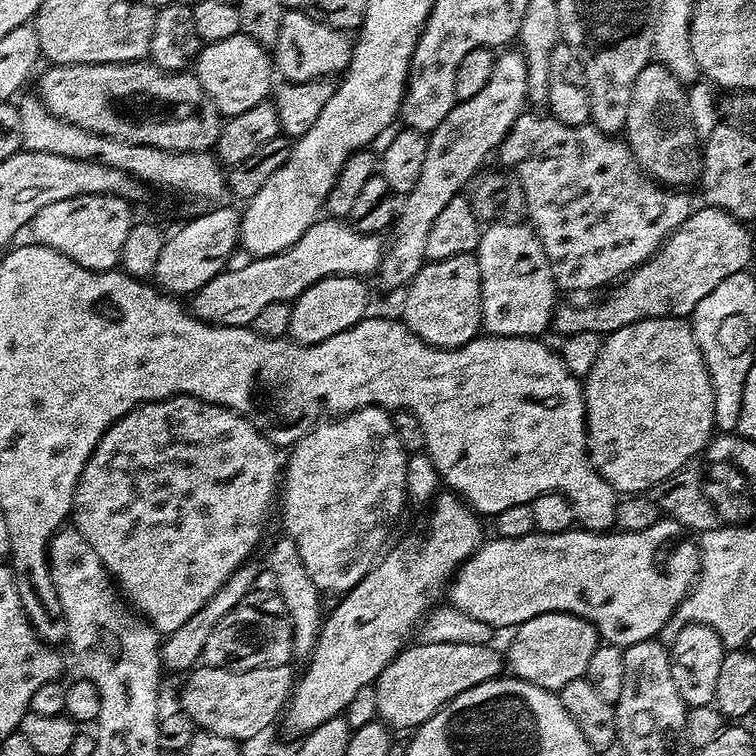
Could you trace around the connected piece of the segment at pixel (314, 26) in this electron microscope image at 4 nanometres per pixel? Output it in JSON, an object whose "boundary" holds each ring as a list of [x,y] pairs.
{"boundary":[[[285,11],[282,18],[282,30],[278,30],[278,38],[274,45],[274,68],[280,72],[285,81],[306,82],[307,80],[323,80],[343,73],[352,60],[353,41],[347,40],[345,33],[328,24],[320,24],[301,12]]]}

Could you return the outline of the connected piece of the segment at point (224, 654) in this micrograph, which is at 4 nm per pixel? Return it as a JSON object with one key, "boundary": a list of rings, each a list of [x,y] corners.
{"boundary":[[[250,594],[218,626],[214,634],[206,638],[202,657],[203,663],[210,668],[225,668],[231,672],[245,672],[266,666],[282,666],[293,659],[292,623],[286,606],[279,596]]]}

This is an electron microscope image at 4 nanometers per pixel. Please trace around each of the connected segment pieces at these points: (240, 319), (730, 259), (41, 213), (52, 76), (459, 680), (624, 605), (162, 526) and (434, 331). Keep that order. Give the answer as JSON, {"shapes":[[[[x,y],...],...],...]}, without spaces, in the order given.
{"shapes":[[[[321,218],[286,250],[269,256],[249,259],[249,264],[229,266],[206,286],[202,286],[190,297],[192,315],[208,324],[223,328],[247,328],[266,306],[273,302],[287,304],[300,297],[302,290],[314,286],[327,276],[359,276],[368,278],[380,267],[384,256],[385,241],[376,234],[359,232],[351,223],[340,218]]],[[[697,207],[649,260],[638,265],[615,286],[609,287],[599,297],[601,300],[597,304],[584,304],[581,308],[557,307],[554,328],[560,331],[561,337],[579,332],[607,334],[622,330],[622,326],[630,326],[639,320],[667,316],[691,317],[698,302],[702,302],[710,290],[726,282],[730,274],[738,274],[749,267],[748,263],[752,260],[752,236],[748,228],[745,221],[736,219],[729,212],[723,212],[721,208]]],[[[98,194],[50,202],[50,206],[42,206],[42,210],[38,210],[32,219],[31,239],[58,250],[58,254],[66,254],[66,258],[78,262],[78,266],[95,272],[110,272],[119,265],[122,245],[126,242],[126,234],[130,234],[132,229],[132,208],[133,205],[127,200]]],[[[151,62],[131,64],[53,64],[39,73],[38,99],[50,114],[69,120],[87,132],[97,132],[131,144],[145,144],[167,152],[206,152],[215,149],[222,117],[191,71],[164,72]]],[[[409,643],[382,670],[374,685],[378,694],[377,717],[389,729],[415,730],[425,724],[443,704],[458,694],[487,680],[497,679],[505,671],[506,660],[491,643],[482,645],[426,645]]],[[[661,518],[654,526],[650,526],[650,530],[638,530],[637,532],[573,530],[562,534],[546,534],[545,532],[535,531],[526,538],[492,538],[492,541],[489,539],[487,542],[481,543],[476,553],[456,569],[456,574],[450,581],[450,596],[452,592],[450,604],[455,608],[460,608],[466,614],[470,614],[470,617],[488,623],[493,630],[500,630],[500,628],[515,629],[516,625],[526,622],[538,614],[573,612],[576,616],[589,620],[596,627],[596,635],[603,643],[616,644],[619,648],[626,649],[634,642],[659,637],[660,631],[664,629],[666,622],[674,614],[674,610],[688,597],[688,593],[693,589],[696,578],[700,575],[700,549],[695,539],[684,540],[683,535],[685,536],[685,533],[678,522]]],[[[171,396],[168,400],[150,400],[147,404],[139,404],[135,410],[128,412],[106,430],[106,434],[98,442],[94,454],[86,462],[82,474],[76,483],[76,493],[72,499],[71,523],[90,542],[94,554],[102,562],[102,566],[112,577],[123,599],[143,619],[147,620],[157,632],[167,634],[178,630],[185,622],[190,622],[193,614],[198,614],[214,592],[224,585],[226,578],[238,570],[238,566],[253,555],[256,543],[264,532],[264,523],[268,520],[268,511],[272,508],[272,499],[278,496],[278,475],[282,464],[276,461],[277,445],[271,444],[245,416],[230,412],[220,404],[211,404],[193,396]]],[[[475,255],[429,260],[403,289],[402,322],[413,334],[433,348],[461,348],[481,335],[480,275]]]]}

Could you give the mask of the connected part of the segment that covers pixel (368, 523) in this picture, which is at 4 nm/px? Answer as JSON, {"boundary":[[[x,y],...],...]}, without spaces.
{"boundary":[[[360,408],[357,412],[349,412],[339,418],[328,418],[316,425],[312,431],[306,433],[302,439],[291,449],[292,457],[282,472],[282,500],[284,496],[284,528],[283,531],[298,546],[298,554],[302,554],[302,562],[306,562],[306,571],[310,573],[310,578],[314,578],[314,586],[319,588],[321,593],[336,592],[343,594],[348,592],[377,563],[381,555],[380,547],[388,540],[388,535],[392,532],[392,527],[396,524],[396,519],[400,516],[400,511],[406,505],[406,453],[402,442],[398,442],[398,434],[394,434],[392,417],[382,408]]]}

